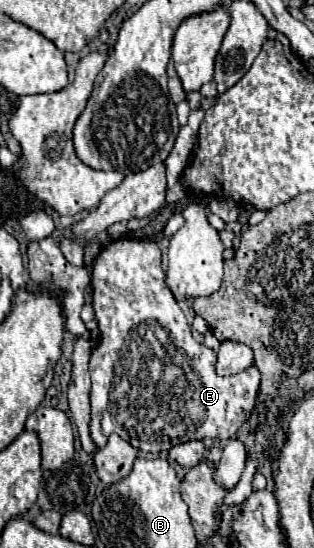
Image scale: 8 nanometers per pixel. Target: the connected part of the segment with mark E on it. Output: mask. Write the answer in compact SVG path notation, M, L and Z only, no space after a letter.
M117 239L103 247L93 263L93 309L99 323L101 341L91 351L91 439L99 449L105 447L107 437L117 433L123 441L139 443L139 451L161 455L171 445L203 439L231 439L237 429L249 419L255 407L259 389L259 369L255 365L241 373L221 377L215 371L217 351L197 343L191 327L173 299L173 293L163 283L165 273L161 267L161 251L151 239Z

